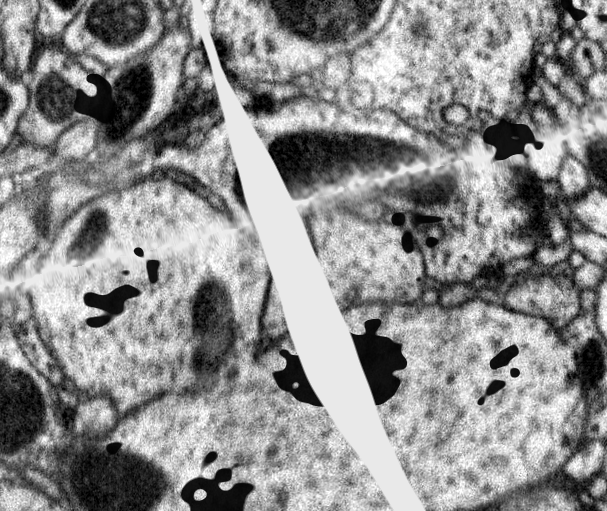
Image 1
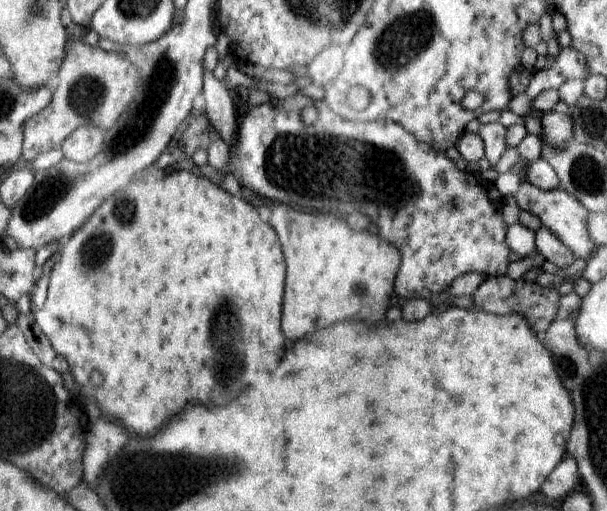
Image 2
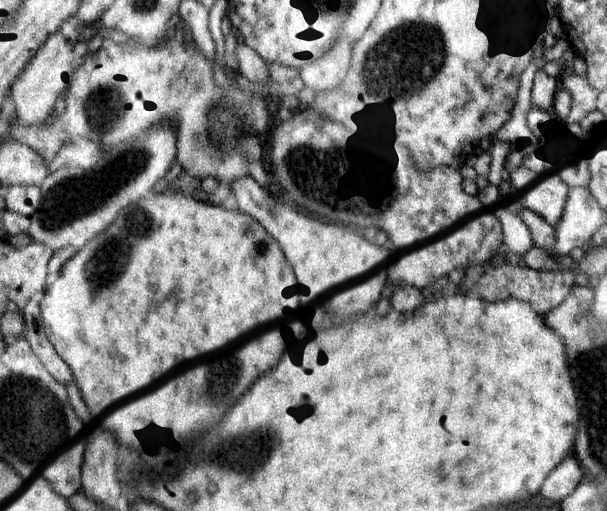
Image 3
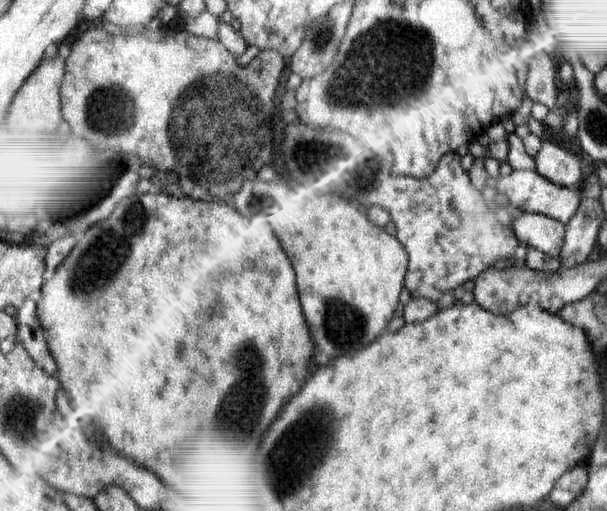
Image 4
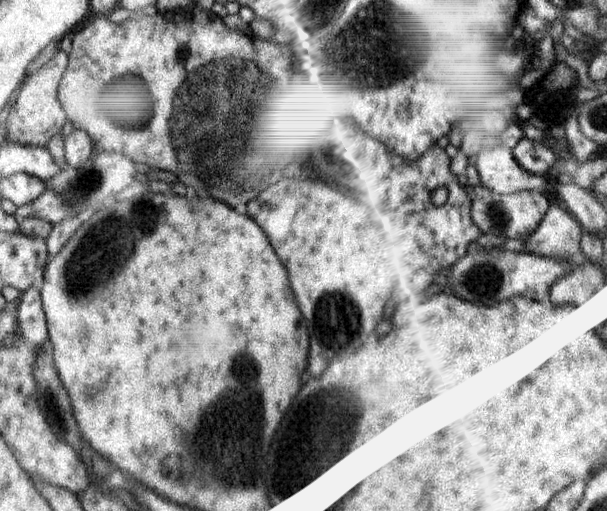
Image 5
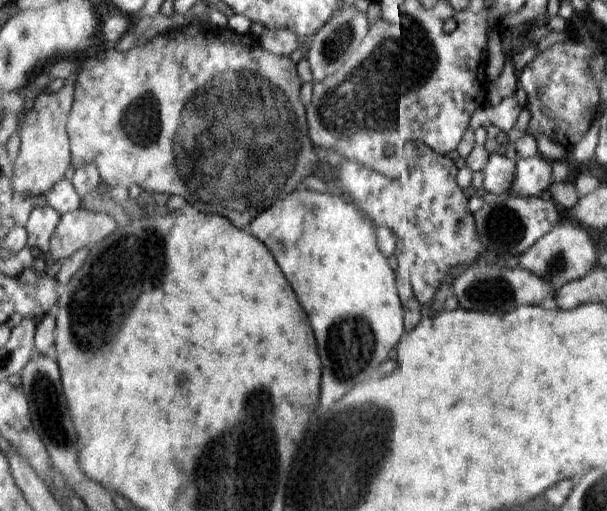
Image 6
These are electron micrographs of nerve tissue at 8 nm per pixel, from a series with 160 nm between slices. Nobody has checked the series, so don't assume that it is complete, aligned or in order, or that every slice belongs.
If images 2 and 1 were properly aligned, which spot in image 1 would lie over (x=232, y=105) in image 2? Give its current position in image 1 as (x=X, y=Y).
(x=215, y=111)

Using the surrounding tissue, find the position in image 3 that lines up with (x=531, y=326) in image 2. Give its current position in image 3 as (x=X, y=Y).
(x=526, y=318)

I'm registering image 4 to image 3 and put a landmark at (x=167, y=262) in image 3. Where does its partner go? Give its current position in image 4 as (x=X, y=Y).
(x=153, y=254)

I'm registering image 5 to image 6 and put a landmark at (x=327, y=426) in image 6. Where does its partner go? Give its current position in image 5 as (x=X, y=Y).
(x=322, y=403)

